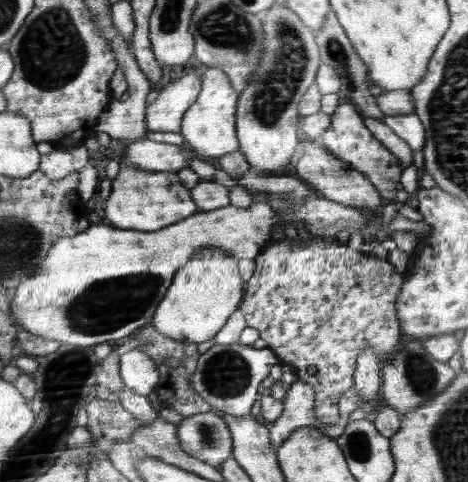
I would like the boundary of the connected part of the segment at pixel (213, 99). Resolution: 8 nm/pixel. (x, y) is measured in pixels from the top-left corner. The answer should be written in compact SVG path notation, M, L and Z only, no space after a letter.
M197 66L202 72L202 93L198 96L196 103L186 113L182 122L182 130L179 136L185 139L185 144L194 152L194 156L220 157L235 152L241 145L237 144L235 138L235 106L237 94L231 88L231 82L227 74L221 69Z

